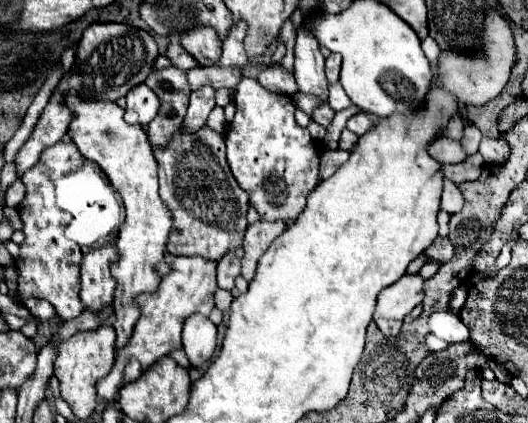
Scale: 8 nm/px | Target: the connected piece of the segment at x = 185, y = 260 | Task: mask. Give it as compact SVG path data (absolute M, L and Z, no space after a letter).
M168 253L166 263L170 265L172 271L162 277L160 287L154 293L142 293L142 297L136 297L136 305L140 307L140 317L134 325L134 333L126 343L126 347L118 349L112 371L96 383L98 397L106 403L116 401L118 391L122 389L122 383L124 383L124 369L132 357L140 361L142 371L150 369L160 357L182 347L180 333L182 333L182 323L186 321L188 315L198 313L200 309L208 309L208 315L210 315L210 311L214 309L212 295L218 289L214 261L208 261L204 257L178 257Z

